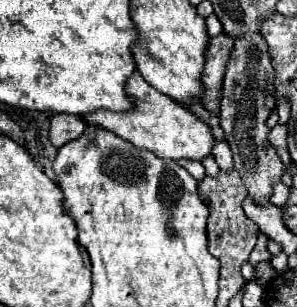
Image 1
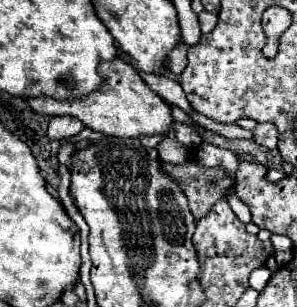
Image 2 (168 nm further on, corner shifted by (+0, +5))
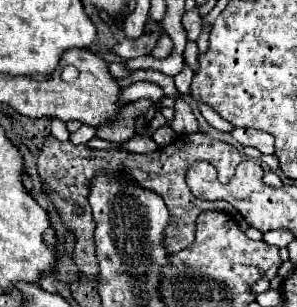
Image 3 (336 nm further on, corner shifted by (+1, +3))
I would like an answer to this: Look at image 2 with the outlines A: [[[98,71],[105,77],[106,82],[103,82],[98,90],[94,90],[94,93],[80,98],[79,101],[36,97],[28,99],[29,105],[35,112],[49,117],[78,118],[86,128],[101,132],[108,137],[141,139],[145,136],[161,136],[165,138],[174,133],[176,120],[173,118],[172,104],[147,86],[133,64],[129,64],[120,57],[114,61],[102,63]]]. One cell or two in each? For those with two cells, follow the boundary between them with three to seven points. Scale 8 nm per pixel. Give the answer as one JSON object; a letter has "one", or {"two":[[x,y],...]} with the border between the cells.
{"A":"one"}

